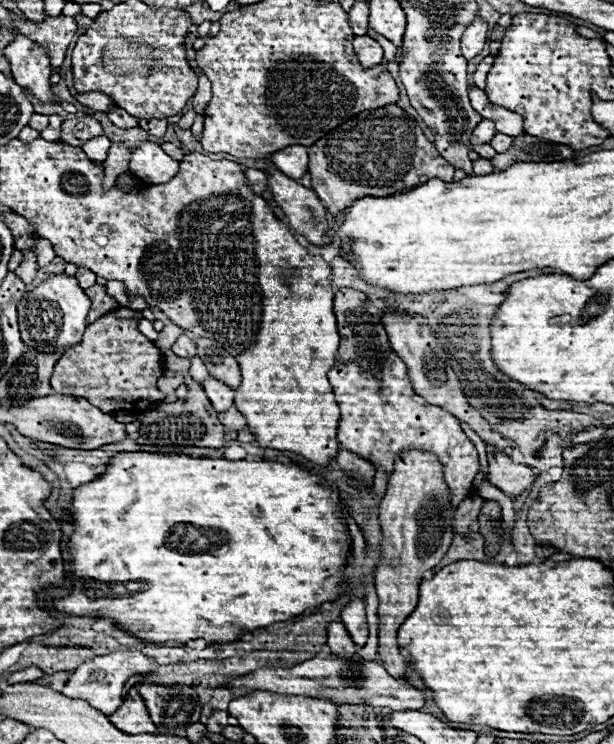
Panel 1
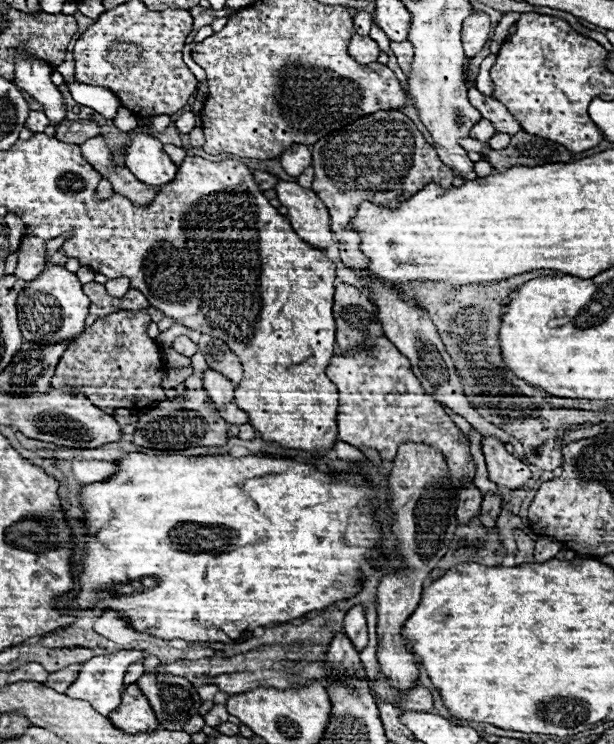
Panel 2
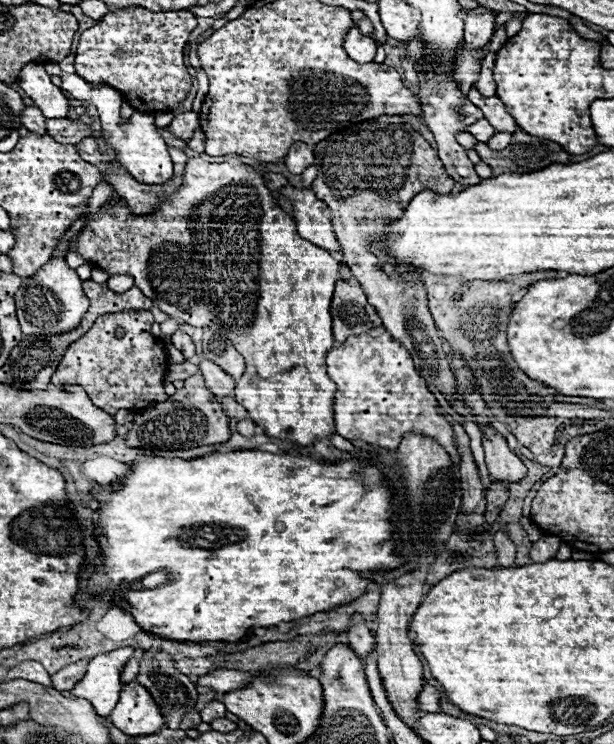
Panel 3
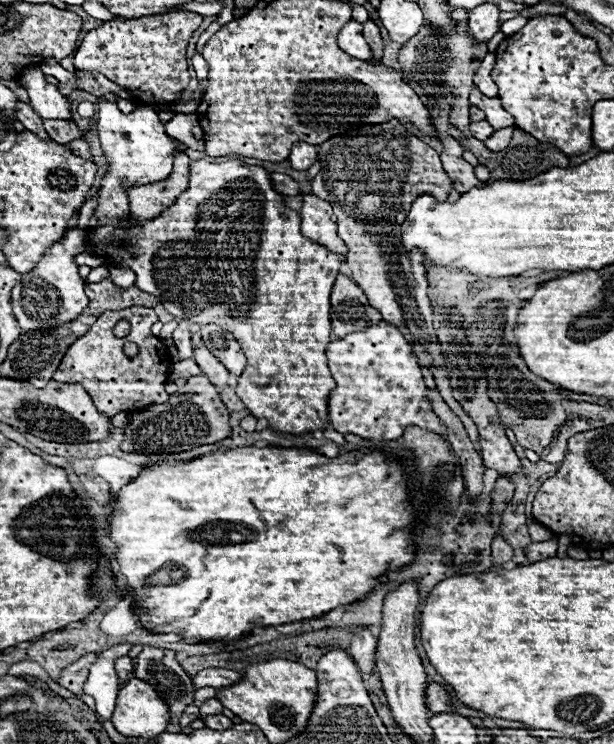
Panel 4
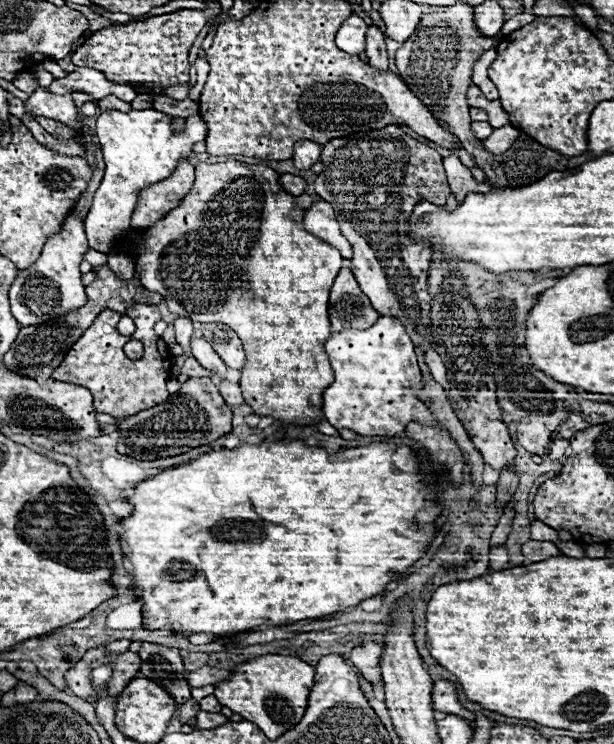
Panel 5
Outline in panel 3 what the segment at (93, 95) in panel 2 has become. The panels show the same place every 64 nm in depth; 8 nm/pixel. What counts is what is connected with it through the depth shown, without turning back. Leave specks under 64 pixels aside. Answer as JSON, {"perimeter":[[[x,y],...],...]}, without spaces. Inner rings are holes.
{"perimeter":[[[52,61],[46,62],[44,67],[50,76],[60,76],[64,90],[70,92],[75,99],[80,100],[82,104],[98,108],[102,138],[114,150],[118,168],[126,170],[134,180],[144,182],[144,184],[160,184],[172,176],[172,160],[168,154],[168,144],[164,142],[162,134],[158,132],[160,128],[156,126],[152,112],[134,112],[126,122],[122,122],[122,118],[120,118],[122,98],[120,98],[118,90],[114,90],[110,86],[108,88],[92,88],[78,74],[66,74],[61,71],[58,63]]]}

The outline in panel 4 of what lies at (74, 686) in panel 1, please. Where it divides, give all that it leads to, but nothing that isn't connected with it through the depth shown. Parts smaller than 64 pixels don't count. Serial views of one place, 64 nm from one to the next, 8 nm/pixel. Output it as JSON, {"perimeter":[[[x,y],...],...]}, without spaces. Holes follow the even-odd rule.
{"perimeter":[[[122,642],[116,644],[104,652],[100,652],[98,662],[90,668],[90,676],[84,684],[84,694],[92,696],[96,700],[96,714],[102,720],[110,720],[118,696],[118,676],[114,670],[114,660],[120,656],[126,656],[130,652],[132,644]]]}

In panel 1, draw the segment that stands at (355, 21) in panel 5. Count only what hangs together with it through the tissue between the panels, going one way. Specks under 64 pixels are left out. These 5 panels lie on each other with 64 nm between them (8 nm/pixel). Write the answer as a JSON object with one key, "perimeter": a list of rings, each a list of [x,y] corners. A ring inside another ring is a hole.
{"perimeter":[[[354,36],[354,52],[364,68],[372,68],[382,60],[382,48],[370,36]]]}

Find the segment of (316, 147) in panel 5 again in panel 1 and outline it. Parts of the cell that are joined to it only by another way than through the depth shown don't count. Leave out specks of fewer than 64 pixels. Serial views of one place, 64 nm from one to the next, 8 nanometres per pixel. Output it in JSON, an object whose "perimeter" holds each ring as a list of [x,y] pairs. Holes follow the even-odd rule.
{"perimeter":[[[288,146],[282,152],[276,152],[272,156],[272,162],[278,166],[280,172],[286,176],[298,180],[306,174],[308,170],[308,148],[306,146]]]}

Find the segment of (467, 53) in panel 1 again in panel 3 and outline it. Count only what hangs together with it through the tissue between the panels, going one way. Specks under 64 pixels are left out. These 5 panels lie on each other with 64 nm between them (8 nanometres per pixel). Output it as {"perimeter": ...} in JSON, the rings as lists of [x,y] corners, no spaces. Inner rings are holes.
{"perimeter":[[[478,6],[466,14],[466,20],[464,20],[466,48],[484,48],[490,42],[496,30],[494,18],[496,18],[494,10],[484,6]]]}

